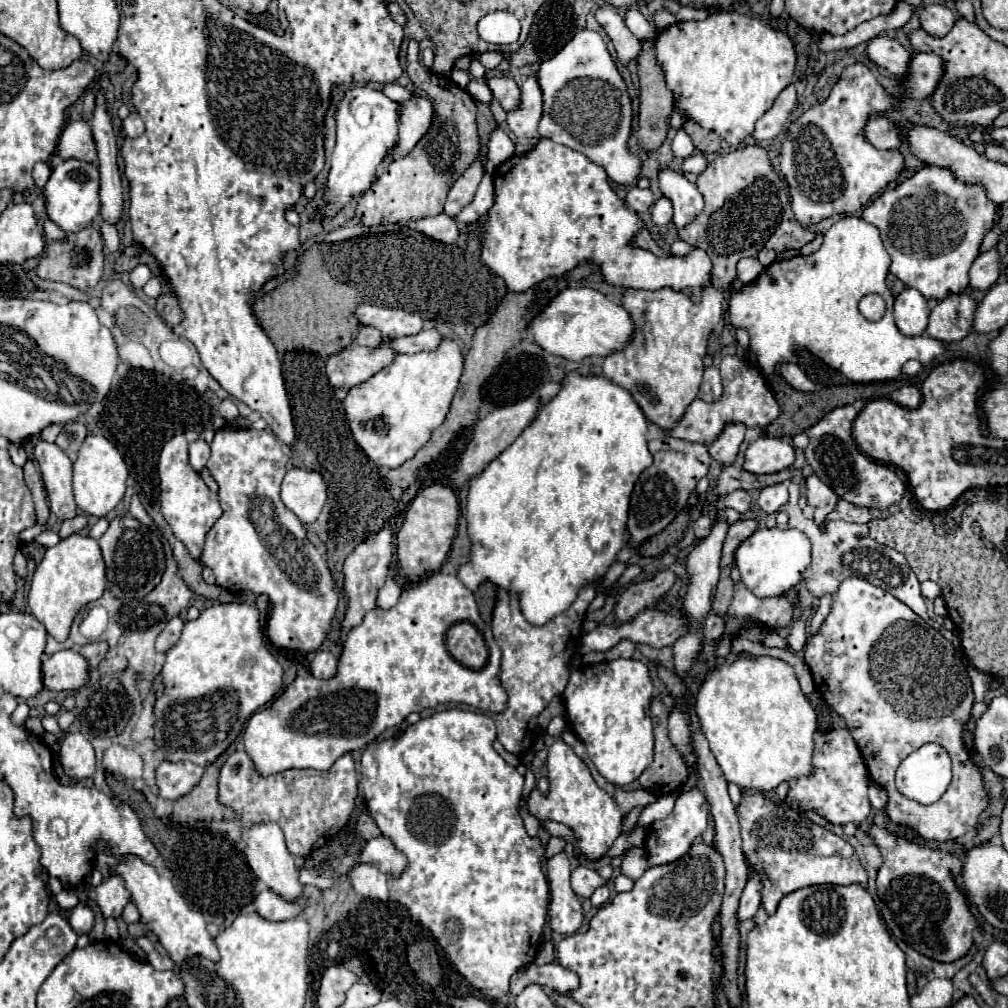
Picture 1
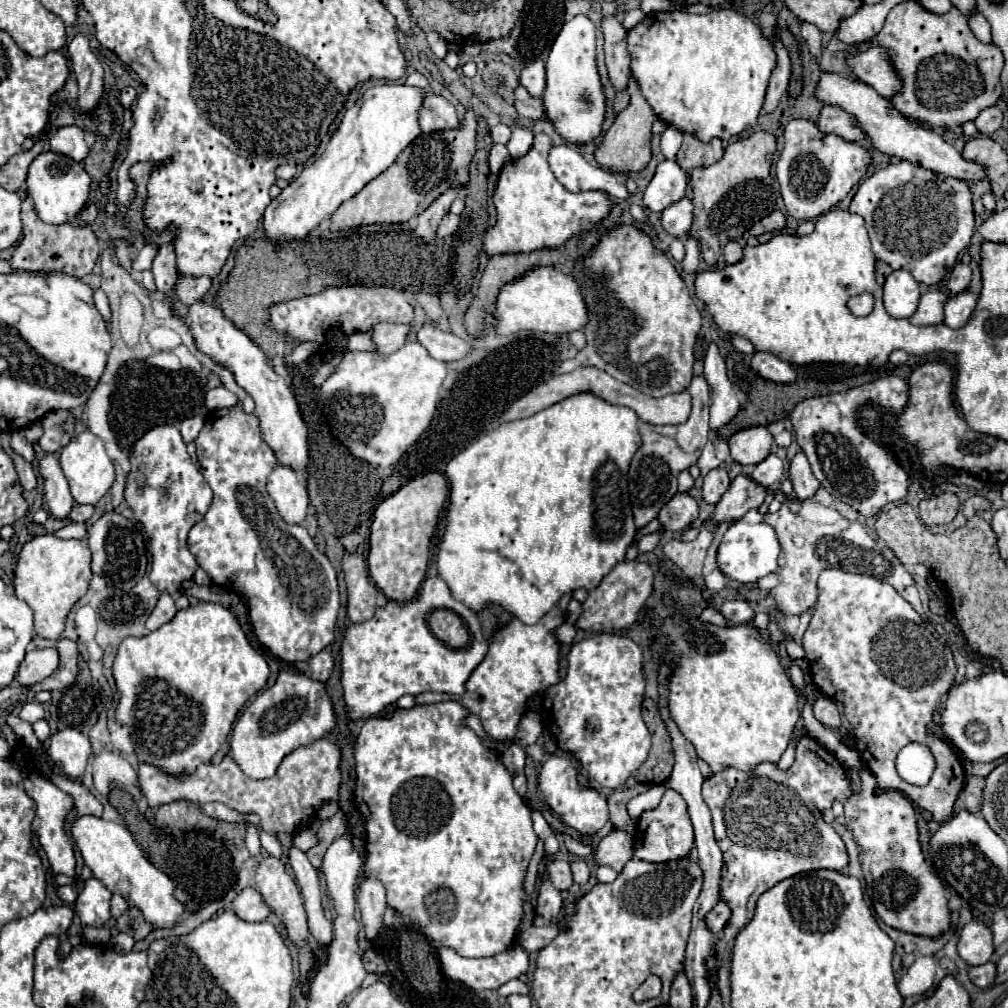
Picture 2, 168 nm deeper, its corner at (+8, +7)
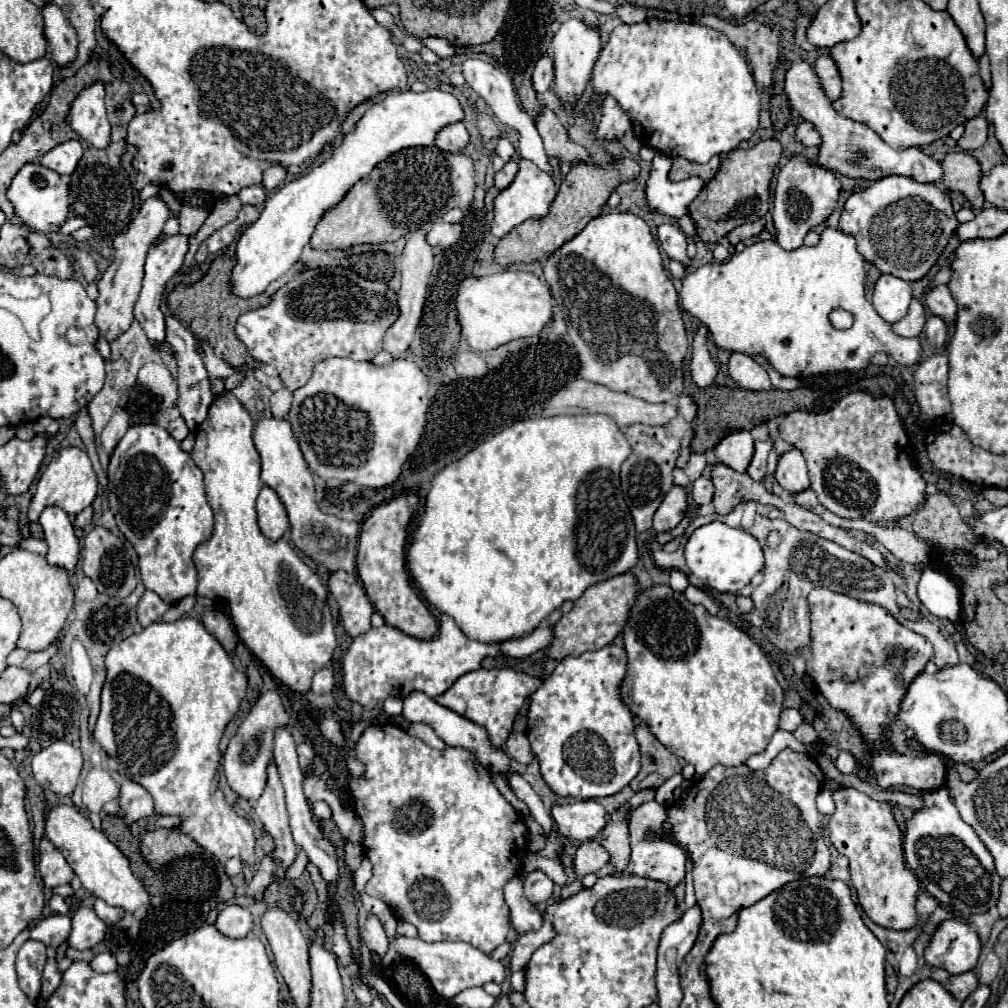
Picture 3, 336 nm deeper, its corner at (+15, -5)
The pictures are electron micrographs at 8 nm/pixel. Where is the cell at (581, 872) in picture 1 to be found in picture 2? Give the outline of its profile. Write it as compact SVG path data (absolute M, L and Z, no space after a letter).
M554 859L550 865L546 865L546 877L552 881L552 885L560 891L570 889L572 885L572 871L570 871L570 863L562 861L562 859Z

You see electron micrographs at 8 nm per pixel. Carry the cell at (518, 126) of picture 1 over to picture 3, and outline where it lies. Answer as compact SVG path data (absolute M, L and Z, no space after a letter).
M545 55L537 61L531 83L537 93L545 93L551 87L551 81L553 81L553 61L551 61L551 57Z

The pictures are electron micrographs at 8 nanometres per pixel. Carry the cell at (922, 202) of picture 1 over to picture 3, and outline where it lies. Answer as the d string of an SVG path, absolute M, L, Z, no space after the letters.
M889 175L879 181L875 181L871 187L853 193L841 213L839 229L843 233L849 233L857 239L857 251L865 257L865 261L873 263L881 273L891 273L903 281L919 281L923 279L931 267L937 263L941 253L947 247L947 241L959 227L959 221L955 217L951 197L947 191L939 189L933 183L917 183L909 177Z

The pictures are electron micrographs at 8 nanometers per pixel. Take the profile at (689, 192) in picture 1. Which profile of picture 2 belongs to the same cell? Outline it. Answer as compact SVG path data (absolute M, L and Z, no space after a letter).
M684 197L678 203L674 203L672 207L664 209L660 223L662 223L664 231L672 237L686 235L692 227L692 201L688 197Z

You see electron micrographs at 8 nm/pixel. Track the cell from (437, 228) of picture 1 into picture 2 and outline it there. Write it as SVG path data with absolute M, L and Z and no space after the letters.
M448 213L448 215L442 219L440 227L438 227L438 239L450 237L450 235L458 229L458 223L460 223L460 217L454 215L454 213Z

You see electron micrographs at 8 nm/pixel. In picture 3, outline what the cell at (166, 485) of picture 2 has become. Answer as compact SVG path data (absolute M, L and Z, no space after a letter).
M149 423L135 425L123 435L109 461L109 507L121 533L139 555L139 569L145 589L155 591L169 605L187 595L195 595L197 571L191 555L201 541L209 539L213 531L213 511L205 499L201 469L193 463L189 453L181 451L179 443L169 435L167 429Z

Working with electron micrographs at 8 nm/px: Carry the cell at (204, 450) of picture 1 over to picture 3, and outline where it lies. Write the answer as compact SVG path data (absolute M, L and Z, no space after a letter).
M181 417L175 419L175 421L171 421L169 427L167 427L167 431L173 435L173 439L175 439L177 443L181 443L181 441L191 433L191 429L185 425L185 421L183 421Z

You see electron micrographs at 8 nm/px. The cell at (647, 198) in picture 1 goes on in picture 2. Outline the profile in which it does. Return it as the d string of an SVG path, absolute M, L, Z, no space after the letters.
M568 143L554 145L548 155L548 161L556 179L572 193L598 189L608 193L612 199L630 197L616 173L608 173L602 167L586 163L574 145Z

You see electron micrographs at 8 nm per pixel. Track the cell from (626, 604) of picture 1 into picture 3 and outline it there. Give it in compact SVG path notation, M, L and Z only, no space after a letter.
M633 573L615 575L611 579L605 579L601 583L591 585L573 605L573 609L561 617L561 621L553 627L555 639L553 645L547 647L547 655L553 659L563 659L567 655L581 655L585 651L601 649L623 631L625 623L629 621L631 607L637 601L637 581Z

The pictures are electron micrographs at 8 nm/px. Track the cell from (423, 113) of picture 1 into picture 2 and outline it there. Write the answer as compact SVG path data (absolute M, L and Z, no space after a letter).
M430 95L424 101L424 107L420 111L420 127L424 133L432 131L448 131L460 127L458 113L450 101L446 101L440 95Z

